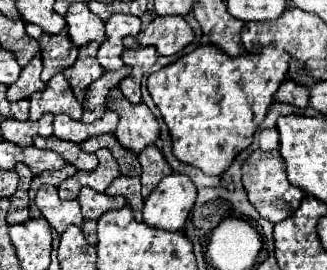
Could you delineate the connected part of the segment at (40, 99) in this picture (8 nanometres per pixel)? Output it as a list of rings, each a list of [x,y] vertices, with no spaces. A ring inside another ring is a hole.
[[[62,73],[54,75],[42,93],[34,93],[30,97],[30,119],[38,121],[42,113],[66,113],[72,119],[82,117],[82,105],[74,99],[74,93]]]

